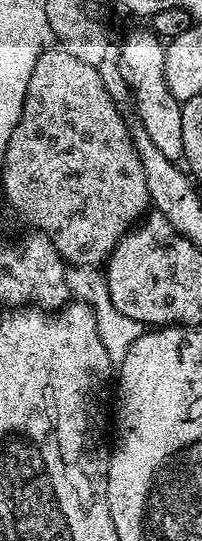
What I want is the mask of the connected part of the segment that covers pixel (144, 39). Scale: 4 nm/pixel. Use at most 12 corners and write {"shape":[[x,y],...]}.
{"shape":[[134,30],[116,54],[137,121],[170,162],[182,103],[164,80],[165,45]]}

